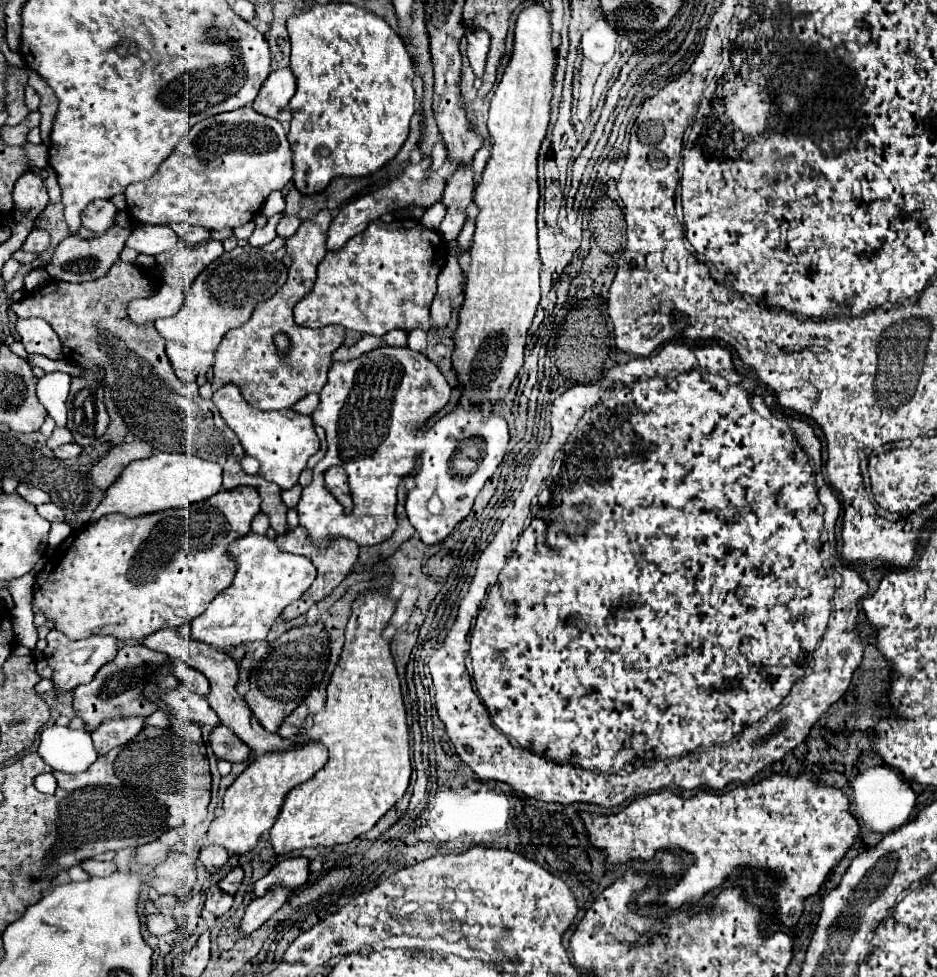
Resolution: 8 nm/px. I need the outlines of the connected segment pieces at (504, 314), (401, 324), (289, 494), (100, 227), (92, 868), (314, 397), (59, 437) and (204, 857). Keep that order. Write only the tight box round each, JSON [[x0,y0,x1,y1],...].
[[453,6,555,404],[293,218,447,336],[283,484,301,508],[81,200,117,234],[80,859,117,876],[291,394,319,414],[47,426,73,450],[199,844,229,874]]

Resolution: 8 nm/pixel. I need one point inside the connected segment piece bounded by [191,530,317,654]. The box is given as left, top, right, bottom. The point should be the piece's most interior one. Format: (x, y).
(267, 580)

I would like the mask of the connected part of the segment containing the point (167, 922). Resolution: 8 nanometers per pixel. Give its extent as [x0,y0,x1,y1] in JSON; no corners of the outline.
[145,914,175,936]

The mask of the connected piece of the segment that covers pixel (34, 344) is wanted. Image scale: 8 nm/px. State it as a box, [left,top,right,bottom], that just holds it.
[15,318,61,360]

